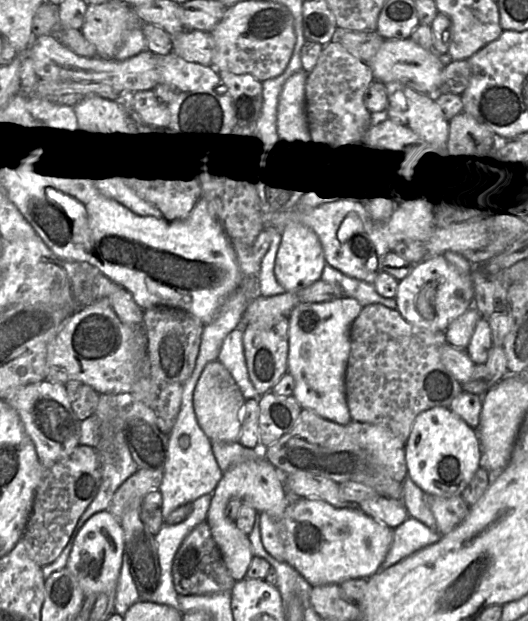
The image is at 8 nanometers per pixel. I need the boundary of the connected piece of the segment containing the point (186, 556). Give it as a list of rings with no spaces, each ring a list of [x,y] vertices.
[[[206,521],[198,524],[182,542],[173,561],[172,576],[179,595],[213,595],[232,590],[236,580],[230,575]]]

